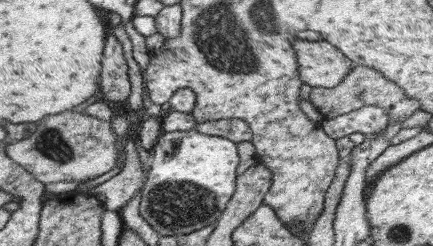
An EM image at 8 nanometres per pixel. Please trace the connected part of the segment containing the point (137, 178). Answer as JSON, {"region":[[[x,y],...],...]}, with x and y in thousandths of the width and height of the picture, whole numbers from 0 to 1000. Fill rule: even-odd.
{"region":[[[303,561],[293,565],[286,593],[291,614],[291,646],[284,687],[263,720],[233,744],[210,768],[210,793],[229,780],[242,789],[238,833],[242,850],[282,866],[289,833],[328,776],[335,736],[339,736],[342,675],[335,675],[321,642],[321,622]]]}

